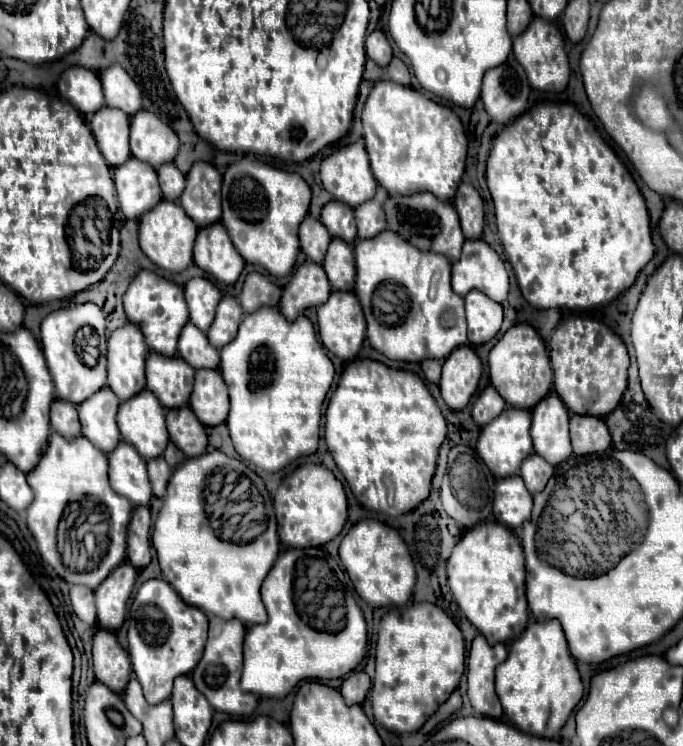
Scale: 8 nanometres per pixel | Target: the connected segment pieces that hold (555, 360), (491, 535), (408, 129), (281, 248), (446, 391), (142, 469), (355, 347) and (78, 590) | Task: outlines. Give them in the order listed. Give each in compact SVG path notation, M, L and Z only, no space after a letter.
M571 316L555 328L549 342L549 356L555 376L555 392L571 412L607 416L619 404L627 388L629 354L611 328L591 318Z
M483 522L467 530L447 560L447 578L461 612L489 644L515 640L527 626L525 556L517 536L503 524Z
M391 80L375 82L363 108L363 140L375 180L389 196L431 192L441 202L451 202L461 184L467 158L467 138L457 114Z
M241 160L237 164L231 164L223 174L221 222L245 262L257 264L271 276L283 278L295 266L299 254L297 230L301 220L307 216L309 200L311 188L299 174Z
M459 346L443 364L441 396L451 410L463 410L477 390L481 378L481 360L471 346Z
M119 442L115 452L109 454L109 476L111 488L115 488L119 496L131 500L135 508L149 506L153 492L147 476L147 464L131 444Z
M331 292L329 300L317 308L319 336L323 346L341 360L353 360L365 340L365 318L361 304L353 292Z
M71 586L69 598L71 598L71 606L73 606L75 614L77 614L85 624L93 626L93 624L97 622L93 590L87 588L87 586Z

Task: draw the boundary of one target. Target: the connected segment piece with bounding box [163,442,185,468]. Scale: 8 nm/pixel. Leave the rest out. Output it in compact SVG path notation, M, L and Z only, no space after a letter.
M167 444L167 450L165 450L165 454L163 454L163 458L167 460L167 464L171 464L171 468L175 468L175 466L179 466L183 460L185 460L185 456L183 456L183 452L179 452L179 448L175 448L175 444Z

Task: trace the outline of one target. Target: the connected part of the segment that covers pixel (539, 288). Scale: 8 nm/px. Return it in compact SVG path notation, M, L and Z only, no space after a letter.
M538 103L519 116L519 120L513 120L503 128L501 134L495 136L491 154L487 160L487 186L495 204L495 218L497 218L497 230L499 238L503 242L503 248L507 252L507 258L513 266L513 272L517 276L519 288L523 298L539 310L549 308L571 308L571 310L589 310L595 306L609 304L619 294L623 294L637 278L639 270L653 258L653 242L651 242L651 230L649 230L649 212L645 206L645 200L633 182L631 174L623 166L623 162L615 156L615 152L609 148L609 144L599 136L597 128L587 130L587 118L577 112L577 108L570 103Z

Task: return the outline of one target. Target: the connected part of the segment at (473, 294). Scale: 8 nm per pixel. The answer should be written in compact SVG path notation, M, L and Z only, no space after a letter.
M471 290L465 296L465 314L469 324L469 344L479 346L489 342L501 328L503 308L483 292Z

